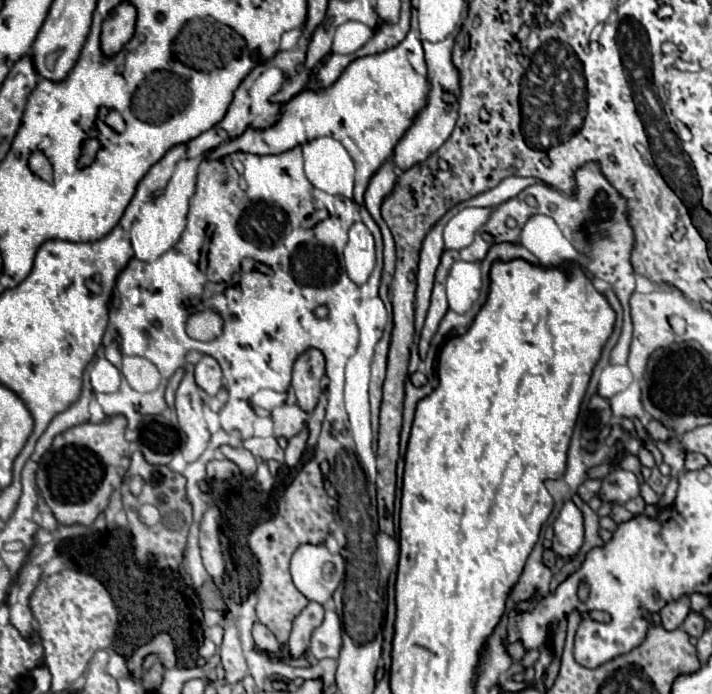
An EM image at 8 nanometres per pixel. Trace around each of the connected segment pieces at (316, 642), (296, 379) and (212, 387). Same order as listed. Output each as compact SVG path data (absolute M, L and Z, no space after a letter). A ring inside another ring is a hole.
M326 612L324 622L312 632L310 654L320 658L336 658L342 646L342 626L336 612Z
M308 348L294 362L292 388L296 390L298 406L306 412L312 412L320 394L322 394L322 376L326 372L324 354L318 348Z
M204 356L204 358L196 364L194 374L196 374L196 384L198 384L206 394L210 394L210 396L216 396L218 390L224 386L220 364L218 364L212 356Z

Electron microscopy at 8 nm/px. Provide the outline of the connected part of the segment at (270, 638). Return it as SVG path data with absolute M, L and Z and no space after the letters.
M256 622L256 624L252 626L252 636L254 636L254 642L256 642L256 646L258 646L260 650L264 650L264 652L268 652L268 654L276 654L276 652L280 650L280 642L276 640L276 636L274 636L264 624Z

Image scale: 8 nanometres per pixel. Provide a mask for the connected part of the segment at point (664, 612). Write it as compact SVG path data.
M682 598L678 602L670 602L660 610L662 616L662 628L664 630L676 630L682 626L686 616L690 614L690 600Z

